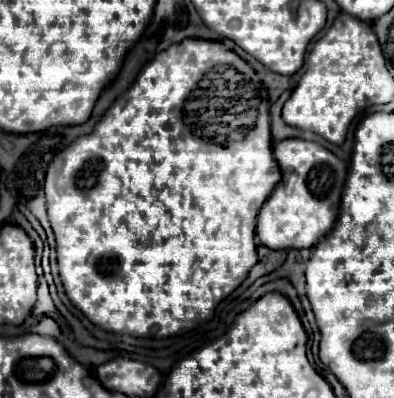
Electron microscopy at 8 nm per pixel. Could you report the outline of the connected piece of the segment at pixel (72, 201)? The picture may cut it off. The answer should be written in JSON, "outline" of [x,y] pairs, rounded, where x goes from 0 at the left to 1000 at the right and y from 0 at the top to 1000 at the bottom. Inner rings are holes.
{"outline":[[[467,98],[462,108],[431,113],[421,128],[411,128],[411,148],[396,138],[391,148],[378,153],[350,188],[340,219],[330,219],[320,234],[310,234],[294,259],[269,279],[269,289],[259,294],[259,304],[244,314],[239,334],[198,344],[183,364],[168,369],[168,379],[152,379],[122,430],[117,430],[112,455],[112,487],[117,510],[122,510],[122,550],[132,565],[132,580],[142,590],[142,626],[147,626],[147,676],[152,676],[152,701],[162,711],[168,741],[173,751],[249,822],[284,832],[284,837],[325,837],[340,847],[431,847],[442,837],[452,837],[472,812],[482,807],[508,807],[523,786],[543,781],[543,771],[574,751],[629,691],[629,681],[650,666],[655,646],[650,646],[650,540],[665,520],[665,510],[680,500],[680,490],[690,485],[695,465],[706,465],[711,455],[711,425],[706,410],[695,405],[690,389],[690,344],[685,344],[685,289],[680,254],[665,254],[655,274],[563,274],[563,249],[538,249],[518,239],[513,224],[497,224],[508,198],[538,178],[538,168],[548,163],[579,163],[599,178],[609,178],[624,198],[645,204],[645,173],[614,153],[604,138],[594,138],[594,128],[576,123],[558,103],[503,103],[503,98]],[[503,259],[538,259],[538,284],[543,289],[563,289],[569,314],[579,309],[579,324],[594,329],[594,314],[604,314],[604,329],[624,329],[624,339],[614,334],[614,349],[604,354],[574,354],[569,364],[548,364],[548,359],[528,359],[518,349],[508,349],[508,329],[574,329],[574,319],[558,319],[563,304],[543,304],[543,314],[553,319],[533,319],[528,304],[508,304],[508,294],[497,299],[477,299],[477,289],[528,289],[513,284],[513,274],[503,269]],[[548,369],[579,369],[569,389],[548,394],[548,389],[528,389],[533,374]]]}

